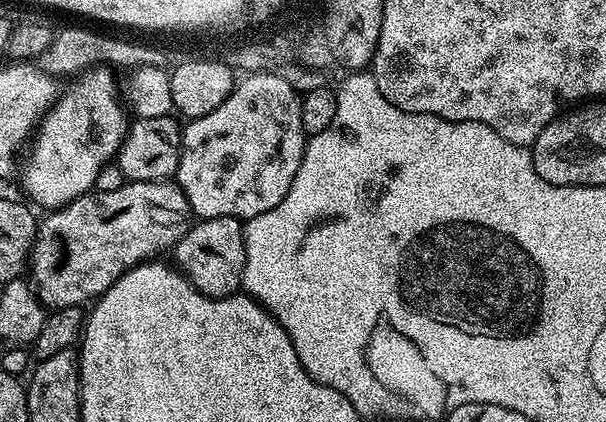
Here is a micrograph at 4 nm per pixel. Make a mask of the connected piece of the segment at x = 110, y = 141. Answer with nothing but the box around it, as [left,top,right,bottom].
[19,66,127,208]

